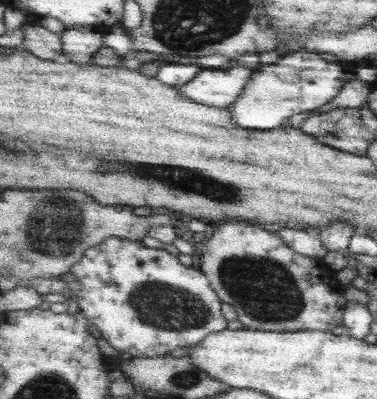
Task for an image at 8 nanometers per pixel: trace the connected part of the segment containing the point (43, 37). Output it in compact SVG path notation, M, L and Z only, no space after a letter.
M26 23L23 27L21 48L28 50L39 58L57 61L63 55L62 35L51 32L40 25Z

